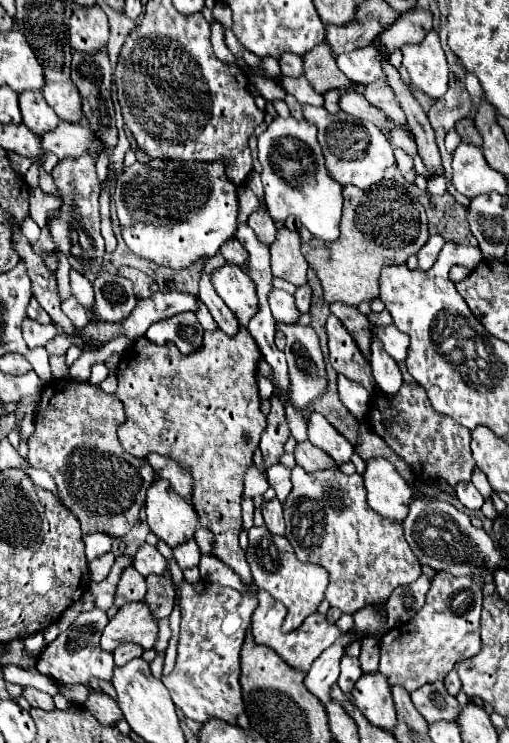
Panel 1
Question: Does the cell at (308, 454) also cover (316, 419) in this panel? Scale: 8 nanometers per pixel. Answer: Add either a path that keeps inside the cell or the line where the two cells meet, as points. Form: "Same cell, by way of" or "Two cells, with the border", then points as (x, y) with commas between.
Two cells, with the border (307, 440), (332, 457), (336, 465), (339, 466)

